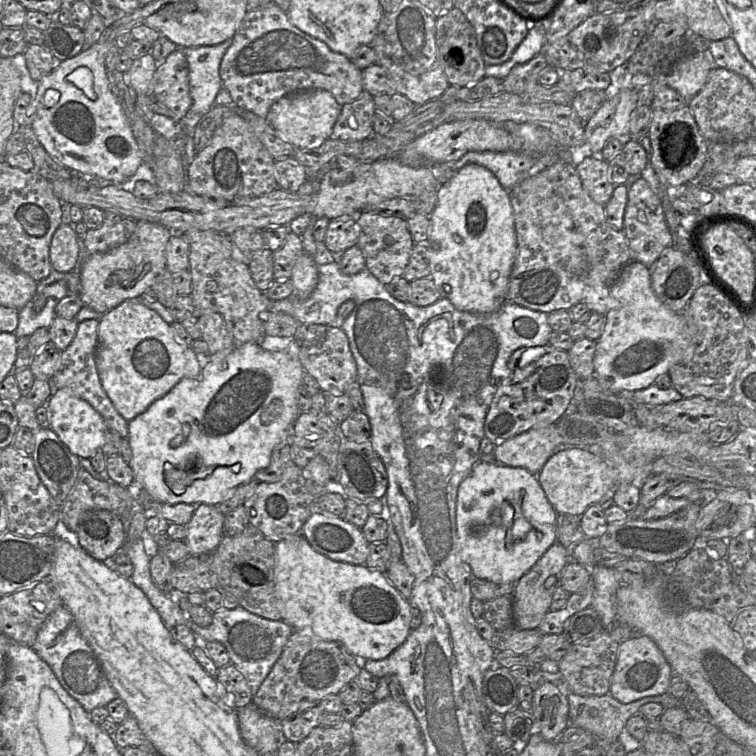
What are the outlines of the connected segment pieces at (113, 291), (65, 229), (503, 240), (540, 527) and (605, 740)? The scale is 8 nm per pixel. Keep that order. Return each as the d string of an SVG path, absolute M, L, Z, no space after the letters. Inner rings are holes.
M136 221L134 233L128 241L108 252L88 254L80 269L80 299L84 306L106 314L122 302L135 299L152 287L156 278L166 268L166 245L173 233L164 226L147 221Z
M75 223L61 224L55 231L50 245L52 268L58 272L72 271L77 264L79 252Z
M475 163L465 165L438 189L437 202L430 215L427 259L430 278L441 298L449 300L460 311L488 314L498 310L506 302L516 253L517 237L509 192L489 169Z
M479 461L457 491L456 528L462 560L470 567L474 578L515 584L557 541L557 515L536 475L521 467Z
M569 692L569 725L590 732L596 747L605 749L625 731L628 719L639 713L640 708L654 702L654 696L643 697L624 704L610 694L602 696L580 696Z

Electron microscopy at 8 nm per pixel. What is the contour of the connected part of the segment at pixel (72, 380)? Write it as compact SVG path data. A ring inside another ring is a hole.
M90 319L78 323L78 328L71 344L61 353L61 358L50 383L54 389L68 388L77 397L87 401L103 417L108 428L122 438L128 438L128 421L116 410L103 389L96 366L99 321Z

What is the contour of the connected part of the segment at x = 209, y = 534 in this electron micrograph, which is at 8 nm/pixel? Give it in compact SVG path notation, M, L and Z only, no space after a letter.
M200 504L187 524L185 541L190 555L212 553L221 543L224 532L223 514L217 505Z

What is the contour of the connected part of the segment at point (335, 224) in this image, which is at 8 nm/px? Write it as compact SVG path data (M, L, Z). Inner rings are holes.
M341 217L330 221L323 242L333 254L340 255L357 244L359 233L356 217Z

